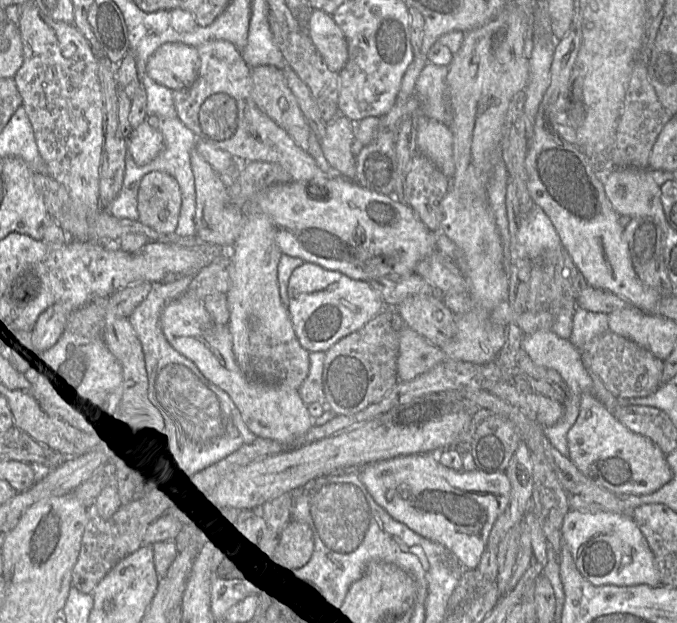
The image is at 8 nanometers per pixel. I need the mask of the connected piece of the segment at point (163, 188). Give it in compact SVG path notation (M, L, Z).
M156 170L142 179L139 220L163 233L175 233L183 216L183 198L174 173Z

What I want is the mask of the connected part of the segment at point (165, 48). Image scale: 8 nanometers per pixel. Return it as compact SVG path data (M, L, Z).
M170 42L161 45L148 59L145 75L167 88L179 90L195 82L199 66L196 47Z

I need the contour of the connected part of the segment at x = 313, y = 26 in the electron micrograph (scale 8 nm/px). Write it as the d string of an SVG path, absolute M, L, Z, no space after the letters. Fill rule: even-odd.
M314 10L306 32L328 68L340 74L348 59L348 46L343 32L332 15Z

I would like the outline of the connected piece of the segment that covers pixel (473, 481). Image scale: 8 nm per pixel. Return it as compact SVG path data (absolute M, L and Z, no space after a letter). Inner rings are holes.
M412 454L381 460L362 467L358 472L369 494L391 517L417 534L450 550L466 569L476 569L491 529L509 502L510 482L505 472L455 471L443 466L436 454Z

